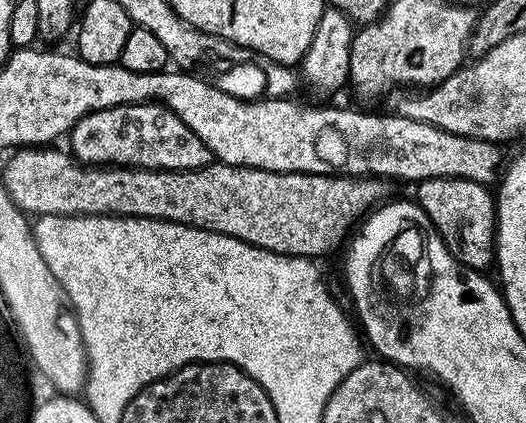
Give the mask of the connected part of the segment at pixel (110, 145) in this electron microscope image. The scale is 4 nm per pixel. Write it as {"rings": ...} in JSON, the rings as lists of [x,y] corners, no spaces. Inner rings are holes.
{"rings":[[[138,102],[95,110],[72,125],[70,153],[89,166],[130,166],[141,170],[198,170],[207,166],[206,144],[178,120],[173,110],[156,102]]]}

